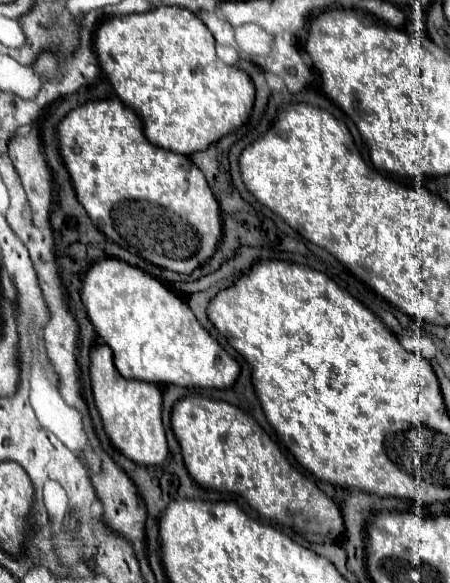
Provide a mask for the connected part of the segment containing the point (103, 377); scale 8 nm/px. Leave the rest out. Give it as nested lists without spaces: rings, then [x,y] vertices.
[[[96,345],[90,351],[90,381],[96,409],[112,445],[136,465],[162,465],[168,455],[168,447],[160,413],[160,387],[146,381],[124,379],[112,363],[112,351],[108,345]]]

